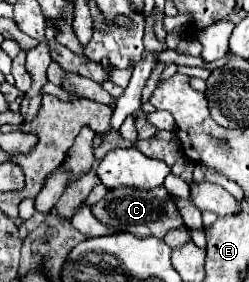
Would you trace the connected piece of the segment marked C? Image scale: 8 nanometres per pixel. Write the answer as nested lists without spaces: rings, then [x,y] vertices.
[[[164,186],[152,188],[152,190],[136,190],[136,188],[114,188],[110,190],[100,202],[90,206],[92,214],[106,226],[116,228],[118,232],[130,232],[138,238],[156,236],[164,238],[164,234],[172,228],[182,226],[182,220],[178,216],[178,210],[172,202],[172,196]]]

